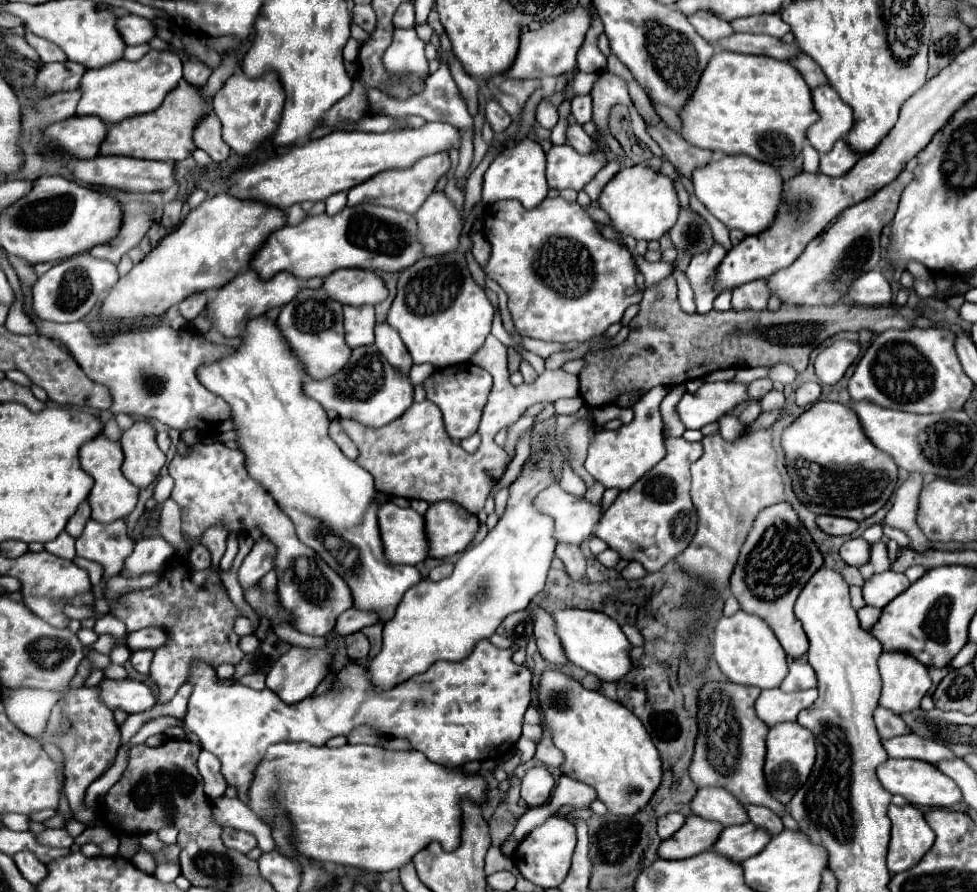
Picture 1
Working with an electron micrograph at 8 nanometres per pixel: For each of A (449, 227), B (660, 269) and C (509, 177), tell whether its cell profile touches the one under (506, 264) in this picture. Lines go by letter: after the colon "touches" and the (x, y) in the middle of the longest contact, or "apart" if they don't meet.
A: apart
B: touches (632, 256)
C: touches (518, 201)

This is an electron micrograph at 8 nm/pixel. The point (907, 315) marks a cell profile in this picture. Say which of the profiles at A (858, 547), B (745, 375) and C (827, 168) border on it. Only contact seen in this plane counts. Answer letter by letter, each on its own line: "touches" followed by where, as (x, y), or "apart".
A: apart
B: touches (754, 366)
C: apart

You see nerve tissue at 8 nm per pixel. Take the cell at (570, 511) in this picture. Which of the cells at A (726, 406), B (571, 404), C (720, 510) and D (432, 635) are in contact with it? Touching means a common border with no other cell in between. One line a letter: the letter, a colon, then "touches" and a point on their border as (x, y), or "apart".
A: apart
B: apart
C: apart
D: touches (546, 513)

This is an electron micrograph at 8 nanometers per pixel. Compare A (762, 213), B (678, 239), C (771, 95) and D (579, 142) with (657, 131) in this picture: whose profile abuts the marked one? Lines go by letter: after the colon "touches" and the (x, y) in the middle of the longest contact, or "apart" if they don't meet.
A: touches (701, 166)
B: apart
C: touches (695, 145)
D: apart

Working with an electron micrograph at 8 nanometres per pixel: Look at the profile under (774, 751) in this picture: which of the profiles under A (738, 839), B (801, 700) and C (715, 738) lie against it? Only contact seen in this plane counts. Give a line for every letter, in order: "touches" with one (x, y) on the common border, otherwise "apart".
A: apart
B: touches (782, 722)
C: touches (763, 772)

